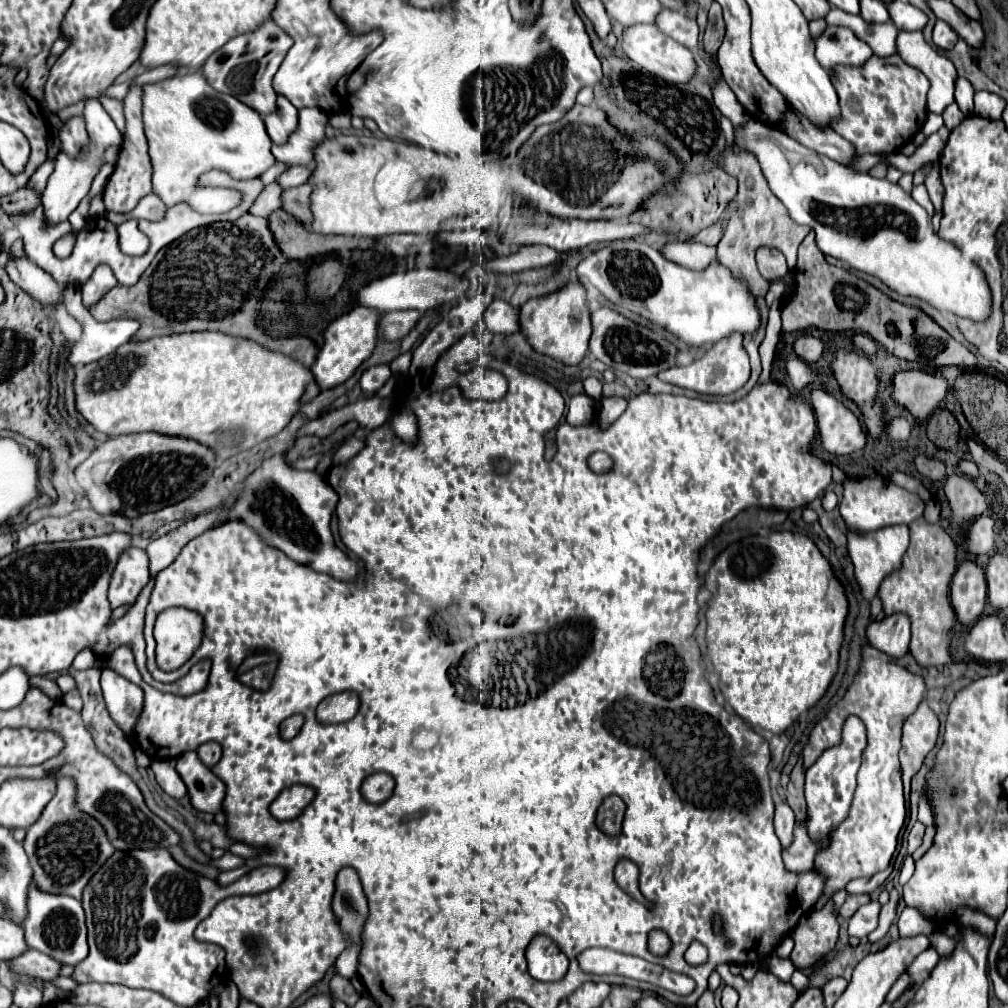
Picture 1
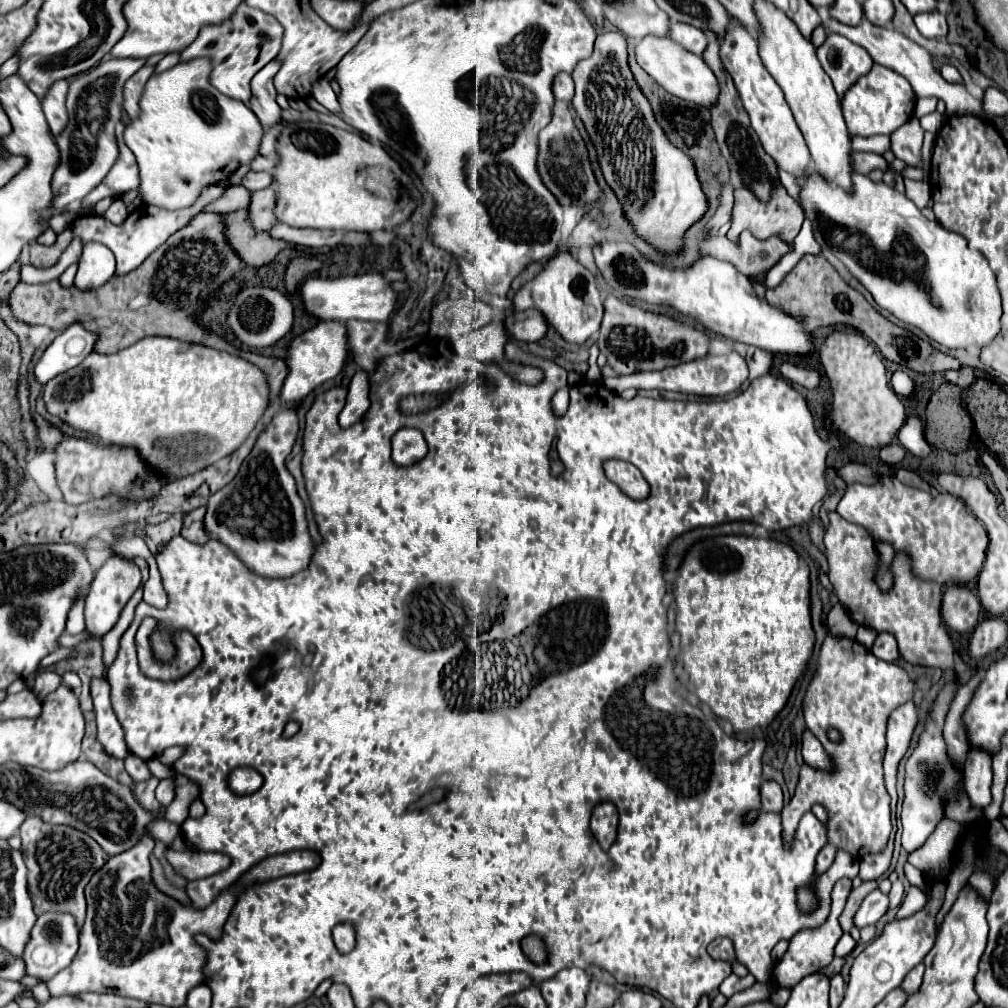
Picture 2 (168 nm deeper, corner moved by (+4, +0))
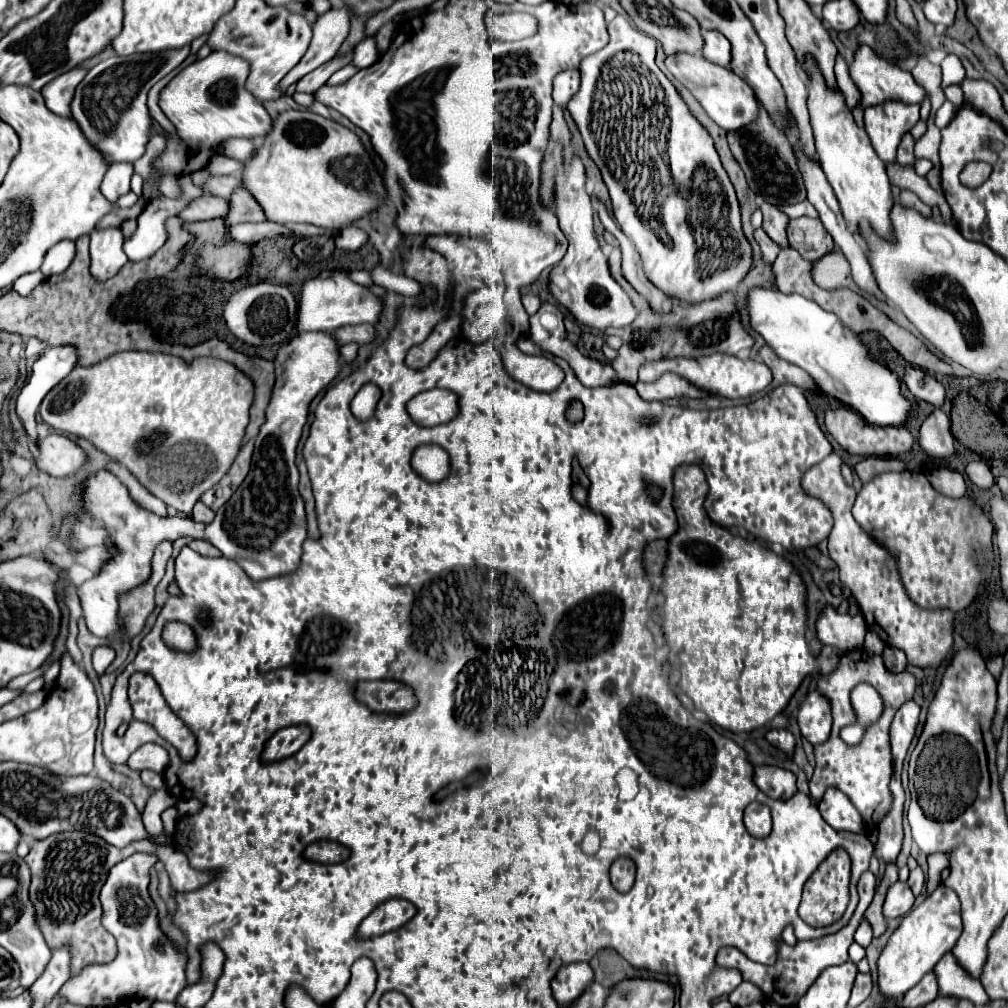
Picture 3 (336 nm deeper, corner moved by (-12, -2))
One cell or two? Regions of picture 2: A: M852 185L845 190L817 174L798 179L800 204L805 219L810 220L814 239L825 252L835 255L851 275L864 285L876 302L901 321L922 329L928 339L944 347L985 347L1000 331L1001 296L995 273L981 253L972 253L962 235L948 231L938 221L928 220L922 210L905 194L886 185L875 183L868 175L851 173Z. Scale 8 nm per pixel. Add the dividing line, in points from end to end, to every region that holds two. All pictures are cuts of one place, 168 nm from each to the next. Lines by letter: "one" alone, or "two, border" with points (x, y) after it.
A: one

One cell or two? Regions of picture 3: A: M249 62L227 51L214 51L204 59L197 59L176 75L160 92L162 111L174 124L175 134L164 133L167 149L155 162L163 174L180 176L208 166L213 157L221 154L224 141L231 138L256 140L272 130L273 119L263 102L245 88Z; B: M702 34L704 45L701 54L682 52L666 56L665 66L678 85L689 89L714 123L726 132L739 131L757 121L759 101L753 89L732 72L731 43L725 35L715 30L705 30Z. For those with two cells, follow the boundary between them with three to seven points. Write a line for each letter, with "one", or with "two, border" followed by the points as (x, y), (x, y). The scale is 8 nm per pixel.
A: one
B: two, border (700, 54), (707, 60), (730, 68)

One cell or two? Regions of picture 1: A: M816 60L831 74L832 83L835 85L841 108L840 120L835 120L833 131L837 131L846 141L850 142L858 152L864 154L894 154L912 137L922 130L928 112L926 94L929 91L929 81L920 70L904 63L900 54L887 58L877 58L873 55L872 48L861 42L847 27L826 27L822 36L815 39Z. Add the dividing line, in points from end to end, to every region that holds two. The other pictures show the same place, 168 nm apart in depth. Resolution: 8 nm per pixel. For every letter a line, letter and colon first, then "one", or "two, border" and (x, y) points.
A: two, border (872, 54), (862, 65), (839, 65), (832, 74)

